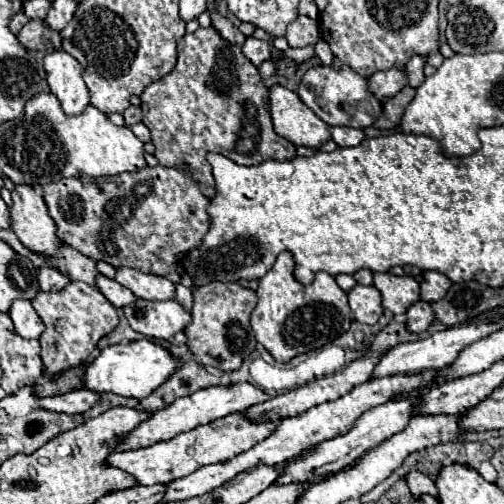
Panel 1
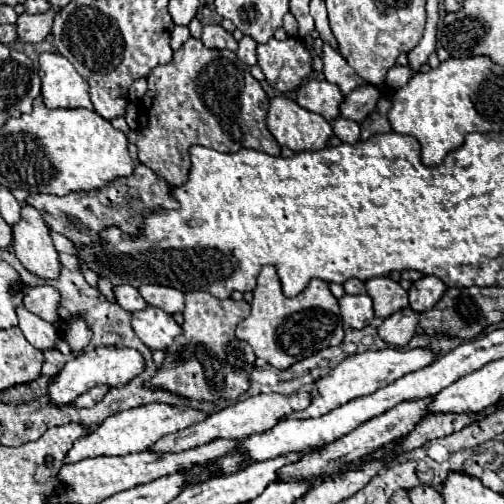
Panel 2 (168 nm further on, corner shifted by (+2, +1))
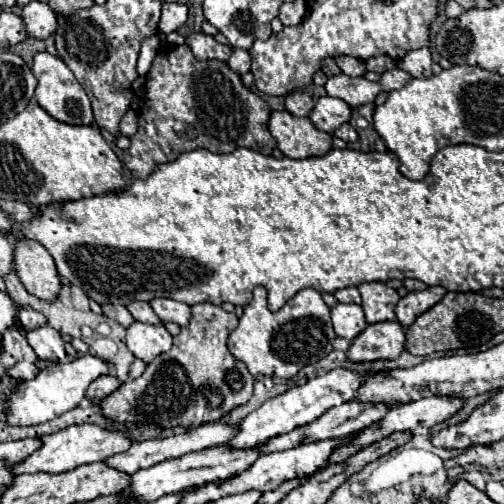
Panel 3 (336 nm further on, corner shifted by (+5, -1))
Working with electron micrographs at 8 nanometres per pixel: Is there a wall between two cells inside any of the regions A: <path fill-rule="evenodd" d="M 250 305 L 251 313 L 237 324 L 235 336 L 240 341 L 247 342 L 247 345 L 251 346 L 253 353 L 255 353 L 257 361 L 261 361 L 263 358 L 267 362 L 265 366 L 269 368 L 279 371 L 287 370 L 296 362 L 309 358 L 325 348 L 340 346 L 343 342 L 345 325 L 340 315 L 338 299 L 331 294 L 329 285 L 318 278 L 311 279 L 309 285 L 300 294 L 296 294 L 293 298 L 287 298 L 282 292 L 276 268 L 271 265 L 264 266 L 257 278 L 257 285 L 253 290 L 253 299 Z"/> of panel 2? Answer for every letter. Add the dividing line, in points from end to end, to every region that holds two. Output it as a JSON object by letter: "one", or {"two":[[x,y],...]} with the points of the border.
{"A":"one"}

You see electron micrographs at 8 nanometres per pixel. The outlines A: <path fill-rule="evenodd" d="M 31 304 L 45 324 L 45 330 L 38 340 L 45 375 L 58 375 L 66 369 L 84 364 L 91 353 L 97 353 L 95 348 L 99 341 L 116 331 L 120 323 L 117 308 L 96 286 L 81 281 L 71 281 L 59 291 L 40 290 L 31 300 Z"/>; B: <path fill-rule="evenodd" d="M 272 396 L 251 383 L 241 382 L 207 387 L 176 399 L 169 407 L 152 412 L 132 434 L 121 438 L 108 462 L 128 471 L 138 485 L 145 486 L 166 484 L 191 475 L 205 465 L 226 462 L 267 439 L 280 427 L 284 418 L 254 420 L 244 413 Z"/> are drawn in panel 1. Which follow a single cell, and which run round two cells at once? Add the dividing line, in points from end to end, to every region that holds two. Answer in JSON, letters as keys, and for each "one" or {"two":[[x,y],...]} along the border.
{"A":"one","B":{"two":[[243,412],[231,412],[166,440],[116,452]]}}

